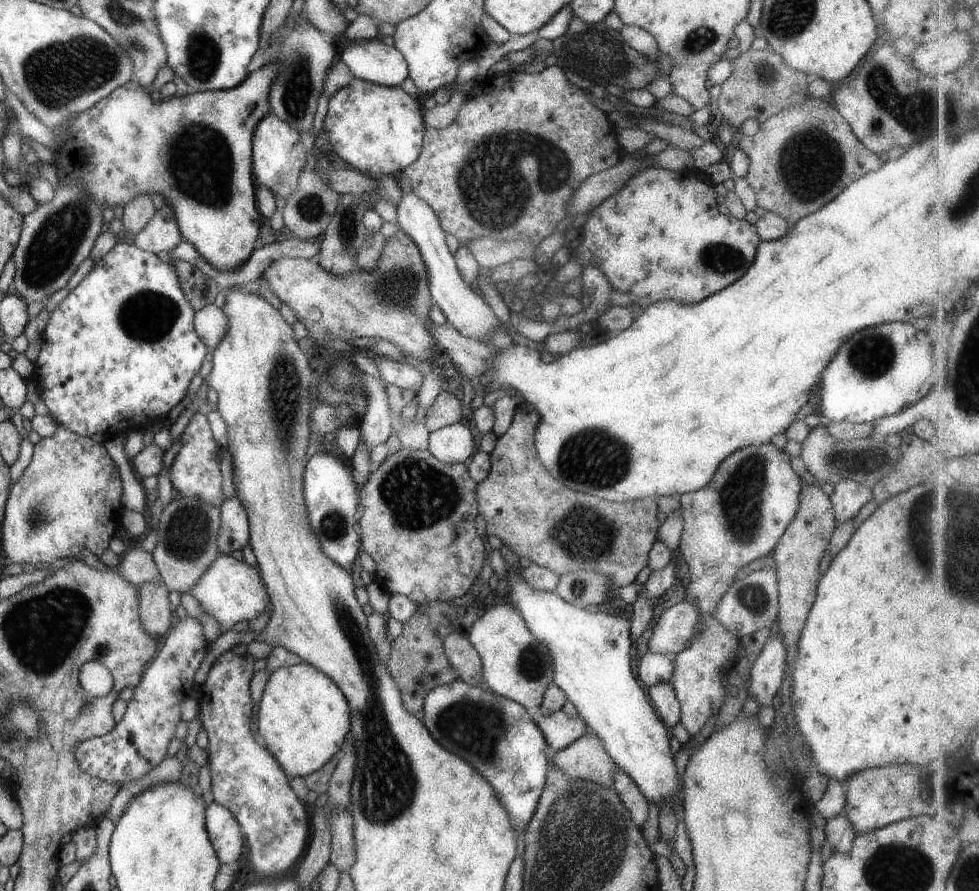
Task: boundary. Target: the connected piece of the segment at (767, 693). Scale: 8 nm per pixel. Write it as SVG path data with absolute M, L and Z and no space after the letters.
M773 628L758 658L753 662L748 697L754 698L760 706L772 705L772 699L779 692L787 667L787 652L779 630Z

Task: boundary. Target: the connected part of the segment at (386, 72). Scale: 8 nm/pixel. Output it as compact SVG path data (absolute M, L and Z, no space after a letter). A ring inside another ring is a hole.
M381 37L374 40L356 41L350 44L338 57L348 68L351 74L371 83L387 87L400 87L402 82L409 77L409 66L404 55L394 46L382 42Z

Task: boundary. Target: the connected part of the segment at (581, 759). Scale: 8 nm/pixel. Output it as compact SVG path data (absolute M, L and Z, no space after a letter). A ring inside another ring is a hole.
M588 732L566 748L551 751L549 764L562 771L569 779L592 781L604 788L613 788L613 770L618 767L601 740Z

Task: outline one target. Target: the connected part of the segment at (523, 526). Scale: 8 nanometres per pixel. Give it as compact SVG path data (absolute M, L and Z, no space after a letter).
M523 400L520 406L516 409L513 416L513 421L511 422L510 428L506 431L506 434L498 437L496 441L494 450L491 452L491 467L488 476L484 480L481 480L477 485L477 503L479 506L479 514L486 520L487 524L487 534L494 534L500 538L504 545L508 546L514 554L519 557L527 556L532 562L537 565L543 566L544 568L550 569L555 572L559 577L565 575L566 573L580 570L585 571L596 571L606 575L611 578L611 592L607 597L607 602L611 601L614 596L618 596L618 592L622 587L634 583L636 576L642 568L647 566L649 561L649 552L652 550L653 544L657 541L659 526L656 514L659 510L659 505L657 498L648 497L643 499L638 499L637 501L624 501L624 502L608 502L608 500L598 500L594 496L588 496L588 494L580 494L580 492L574 492L574 490L568 490L564 484L558 484L558 480L554 480L551 472L547 471L546 467L543 467L542 461L539 459L539 454L537 453L535 447L534 434L537 429L537 423L539 417L535 410L533 404L527 403Z

